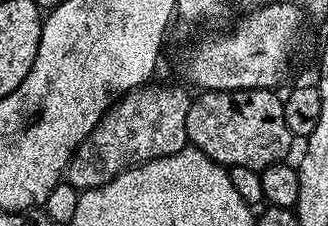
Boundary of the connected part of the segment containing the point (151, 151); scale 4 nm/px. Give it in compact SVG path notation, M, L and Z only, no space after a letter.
M142 86L120 97L110 107L105 116L93 127L91 134L78 146L69 161L67 169L67 182L72 188L84 190L86 188L102 188L111 182L126 168L135 168L138 164L163 158L183 150L189 144L187 134L187 110L191 103L190 93L185 93L181 88L153 88Z

